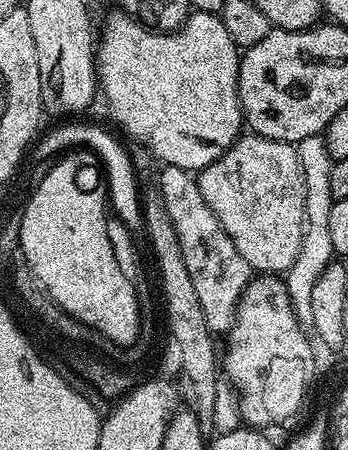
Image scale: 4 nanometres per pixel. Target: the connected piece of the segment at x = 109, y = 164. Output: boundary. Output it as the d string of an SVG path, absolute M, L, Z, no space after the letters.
M71 119L57 123L47 133L42 132L34 146L30 148L29 159L35 163L50 162L53 158L64 154L69 147L85 146L91 149L103 163L107 175L107 197L115 209L114 214L130 229L142 226L142 198L139 197L137 175L130 155L126 149L101 126L83 121L85 119Z

